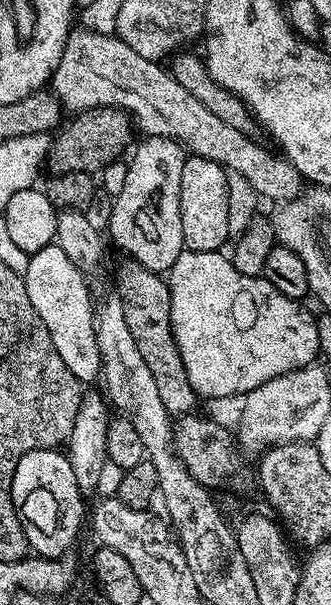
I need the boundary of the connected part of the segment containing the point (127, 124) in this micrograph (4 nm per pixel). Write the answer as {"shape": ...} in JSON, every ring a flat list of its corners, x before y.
{"shape":[[105,106,98,110,84,110,76,113,72,118,75,119,67,127,64,125,54,135,51,150,47,153,45,166,51,174,64,174,80,170,95,176,106,170,112,162,120,161,124,157,123,153,125,153,124,155,128,153,129,147,132,145,133,118,127,111,113,106]]}

